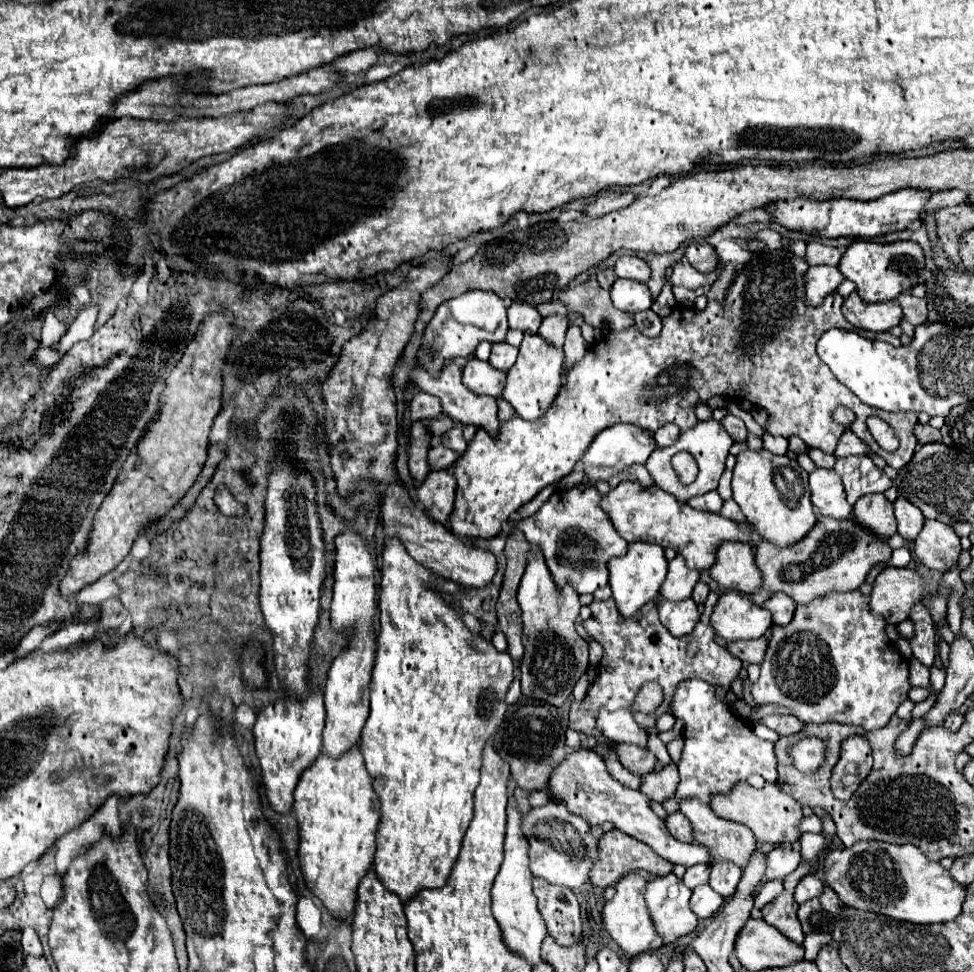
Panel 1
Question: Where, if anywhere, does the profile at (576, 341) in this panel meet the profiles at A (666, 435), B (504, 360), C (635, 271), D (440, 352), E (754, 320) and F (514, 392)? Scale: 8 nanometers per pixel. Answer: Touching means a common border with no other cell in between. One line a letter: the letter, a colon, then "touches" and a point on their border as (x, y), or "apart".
A: apart
B: apart
C: apart
D: apart
E: touches (579, 360)
F: touches (564, 357)

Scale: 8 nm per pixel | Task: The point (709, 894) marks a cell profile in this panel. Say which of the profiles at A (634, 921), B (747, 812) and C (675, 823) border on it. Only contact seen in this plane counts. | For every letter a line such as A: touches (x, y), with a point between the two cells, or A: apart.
A: apart
B: apart
C: apart

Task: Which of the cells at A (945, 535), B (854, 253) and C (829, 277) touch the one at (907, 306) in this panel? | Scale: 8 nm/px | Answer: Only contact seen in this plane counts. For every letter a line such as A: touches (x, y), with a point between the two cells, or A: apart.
A: apart
B: touches (901, 293)
C: apart

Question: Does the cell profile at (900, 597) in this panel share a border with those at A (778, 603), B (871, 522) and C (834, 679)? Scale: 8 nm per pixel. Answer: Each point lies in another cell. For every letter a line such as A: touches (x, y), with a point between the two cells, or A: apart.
A: apart
B: apart
C: touches (875, 613)

